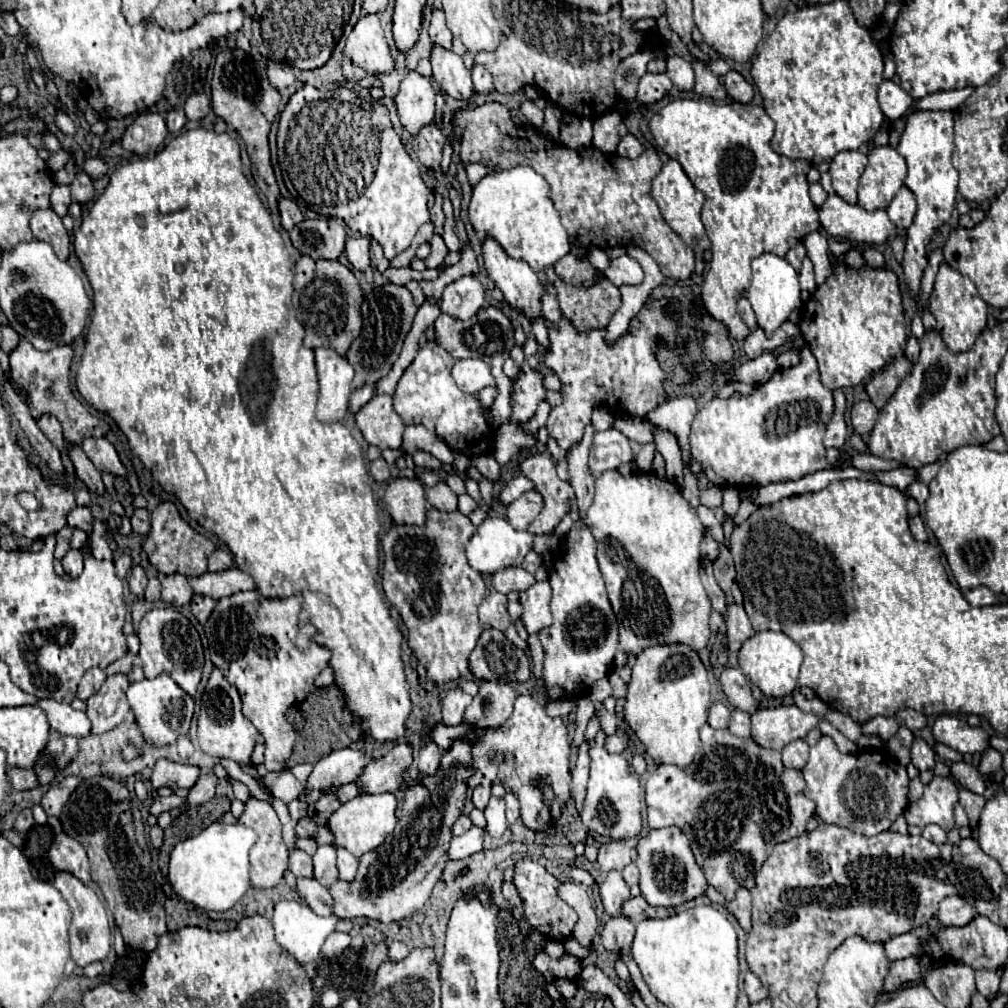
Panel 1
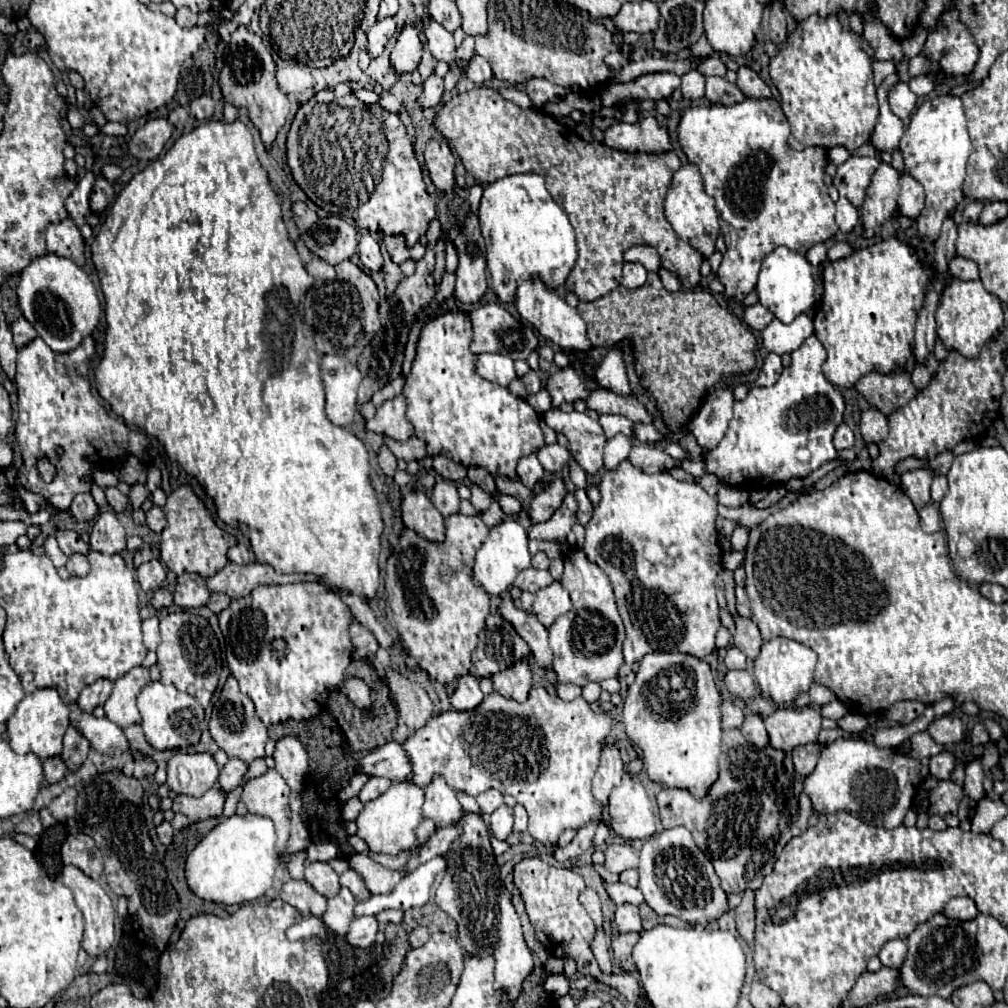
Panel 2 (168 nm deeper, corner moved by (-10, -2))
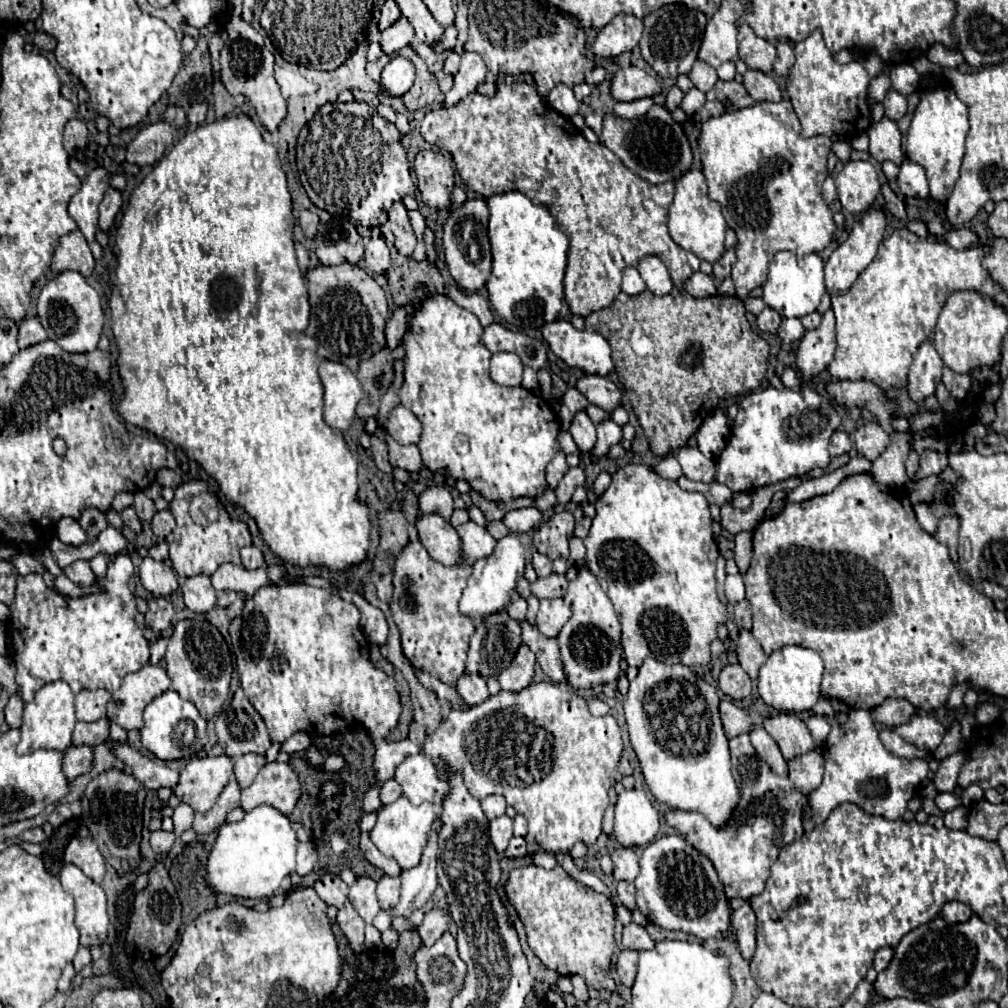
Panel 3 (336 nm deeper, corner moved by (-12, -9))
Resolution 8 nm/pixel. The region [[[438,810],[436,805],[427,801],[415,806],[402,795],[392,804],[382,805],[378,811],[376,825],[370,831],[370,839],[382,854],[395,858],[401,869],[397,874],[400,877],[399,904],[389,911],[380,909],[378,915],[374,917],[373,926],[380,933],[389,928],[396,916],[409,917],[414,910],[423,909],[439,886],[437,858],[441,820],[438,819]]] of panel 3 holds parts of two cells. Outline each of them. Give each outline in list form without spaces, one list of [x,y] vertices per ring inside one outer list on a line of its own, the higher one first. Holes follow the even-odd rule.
[[[402,795],[392,804],[381,806],[376,825],[370,831],[370,839],[382,854],[395,858],[400,869],[415,868],[420,864],[422,853],[427,848],[428,836],[431,835],[435,820],[438,819],[438,810],[436,805],[427,801],[415,806]]]
[[[435,820],[431,835],[428,836],[427,848],[422,853],[420,864],[415,868],[401,869],[400,877],[400,900],[394,908],[389,911],[380,909],[374,917],[373,926],[380,933],[389,928],[392,919],[396,916],[411,916],[414,910],[423,909],[428,899],[434,894],[439,886],[437,875],[438,858],[438,833],[441,828],[441,820]]]

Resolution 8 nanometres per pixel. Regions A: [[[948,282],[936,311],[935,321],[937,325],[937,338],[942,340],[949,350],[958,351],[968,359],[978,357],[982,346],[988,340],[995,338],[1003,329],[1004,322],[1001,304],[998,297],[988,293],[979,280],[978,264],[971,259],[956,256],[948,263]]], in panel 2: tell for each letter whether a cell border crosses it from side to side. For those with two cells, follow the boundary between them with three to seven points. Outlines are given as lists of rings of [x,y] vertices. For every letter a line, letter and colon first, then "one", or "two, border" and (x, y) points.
A: two, border (948, 279), (954, 277), (964, 280), (978, 280)

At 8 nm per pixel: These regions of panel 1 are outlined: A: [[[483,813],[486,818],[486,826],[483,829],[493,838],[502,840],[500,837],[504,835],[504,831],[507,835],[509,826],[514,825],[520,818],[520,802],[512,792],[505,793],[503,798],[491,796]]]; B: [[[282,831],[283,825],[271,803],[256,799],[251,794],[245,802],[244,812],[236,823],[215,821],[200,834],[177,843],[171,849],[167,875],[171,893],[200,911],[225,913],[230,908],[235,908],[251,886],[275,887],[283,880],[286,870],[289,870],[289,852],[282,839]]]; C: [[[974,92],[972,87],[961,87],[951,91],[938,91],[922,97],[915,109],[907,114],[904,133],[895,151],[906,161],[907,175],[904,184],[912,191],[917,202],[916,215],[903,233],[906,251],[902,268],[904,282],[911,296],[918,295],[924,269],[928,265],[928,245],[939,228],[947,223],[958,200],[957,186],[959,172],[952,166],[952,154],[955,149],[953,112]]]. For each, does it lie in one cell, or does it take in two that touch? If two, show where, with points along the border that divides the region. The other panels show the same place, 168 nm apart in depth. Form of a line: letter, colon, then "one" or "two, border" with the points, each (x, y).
A: two, border (503, 797), (504, 814), (509, 825)
B: two, border (237, 822), (249, 826), (256, 834), (256, 841), (248, 851), (248, 875), (251, 885)
C: two, border (914, 109), (950, 110), (952, 112)

